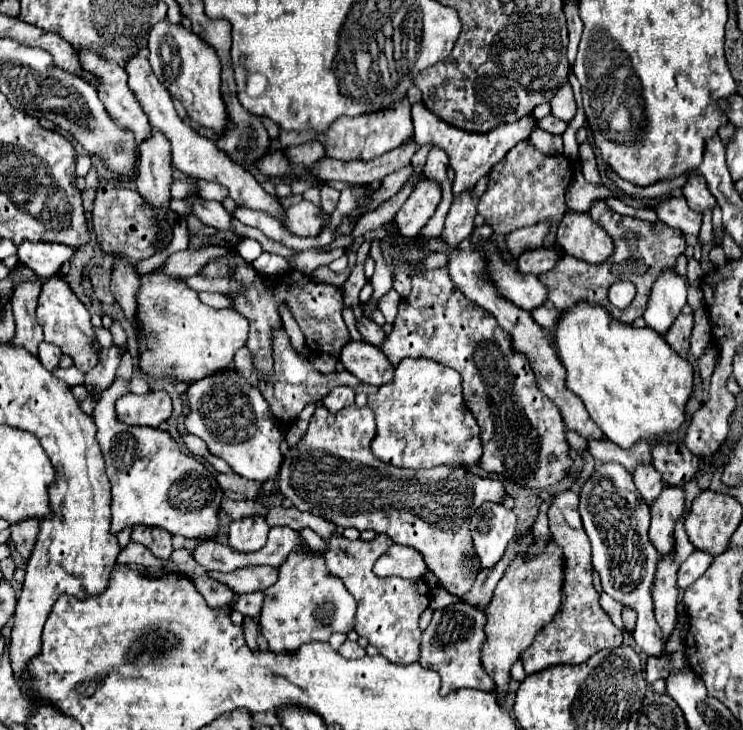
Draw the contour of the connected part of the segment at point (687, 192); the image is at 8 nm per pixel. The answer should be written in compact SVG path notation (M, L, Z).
M692 170L690 172L686 172L688 174L688 182L682 186L682 194L684 194L684 198L688 200L688 206L692 208L692 210L696 210L696 212L704 212L706 208L714 208L714 204L716 204L716 200L714 200L714 196L708 192L708 186L706 186L706 182L702 180L702 176L700 174L694 174Z

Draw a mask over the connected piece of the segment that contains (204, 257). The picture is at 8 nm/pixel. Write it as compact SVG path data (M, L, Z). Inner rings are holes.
M206 246L200 250L188 248L182 252L176 252L176 256L166 260L166 272L168 274L180 274L184 278L196 276L200 274L200 270L212 260L212 258L222 258L230 254L230 248L222 248L222 246Z

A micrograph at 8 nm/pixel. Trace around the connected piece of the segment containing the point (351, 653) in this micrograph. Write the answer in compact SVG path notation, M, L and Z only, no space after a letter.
M346 640L338 652L344 658L362 658L362 656L366 656L366 650L358 642L350 642L350 640Z

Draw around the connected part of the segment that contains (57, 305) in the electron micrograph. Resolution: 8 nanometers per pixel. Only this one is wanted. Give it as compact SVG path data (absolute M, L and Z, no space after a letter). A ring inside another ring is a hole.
M56 274L54 278L44 282L42 294L38 298L36 316L38 316L40 326L44 328L44 342L50 342L50 344L58 346L62 350L62 354L66 354L74 360L76 368L86 372L100 362L100 358L98 358L100 350L92 346L92 342L96 340L96 334L94 334L94 326L90 322L90 312L74 296L74 292L70 290L70 286L64 282L64 278L60 274Z

